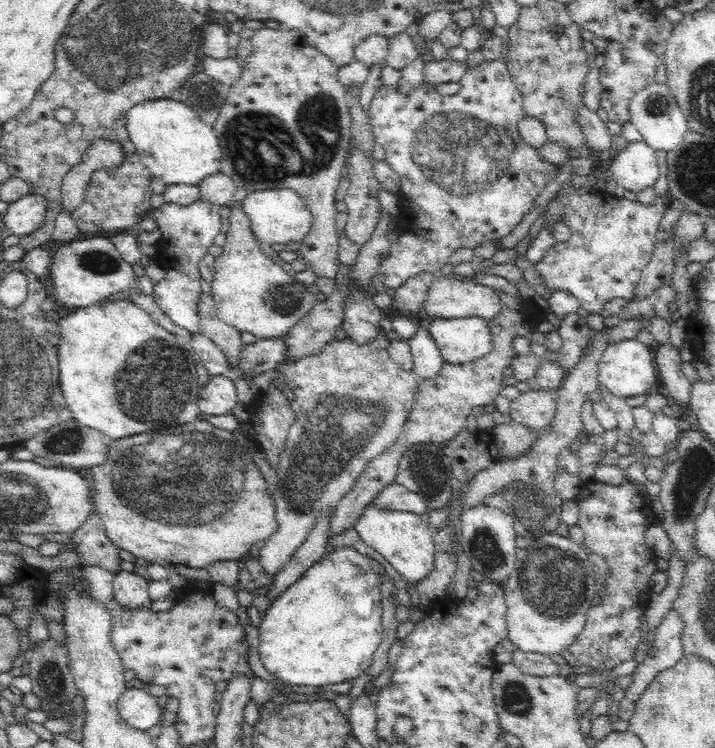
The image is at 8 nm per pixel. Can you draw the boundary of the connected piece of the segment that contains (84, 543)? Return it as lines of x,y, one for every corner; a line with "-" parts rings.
92,512
91,516
84,520
84,524
70,536
70,544
78,555
79,569
97,566
107,570
112,576
122,571
122,558
120,549
110,542
105,535
104,525

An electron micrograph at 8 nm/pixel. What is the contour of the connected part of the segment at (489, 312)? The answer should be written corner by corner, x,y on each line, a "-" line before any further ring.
437,276
428,289
422,313
428,321
433,319
478,317
490,322
501,312
502,294
503,292
498,292
497,294
496,289
488,288
488,286
482,286
481,284
460,282
460,280

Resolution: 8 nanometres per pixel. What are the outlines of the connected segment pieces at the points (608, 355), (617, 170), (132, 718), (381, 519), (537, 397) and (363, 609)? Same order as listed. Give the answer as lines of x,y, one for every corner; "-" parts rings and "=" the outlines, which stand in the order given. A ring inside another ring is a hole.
637,338
612,343
606,348
600,362
598,362
597,380
620,398
649,393
654,387
657,374
654,362
652,362
651,349
=
643,140
614,149
609,166
613,180
623,189
635,193
653,186
659,176
655,153
=
127,688
117,700
117,712
132,729
146,732
157,726
162,711
158,700
143,688
=
368,505
356,522
355,530
368,548
378,552
408,583
416,584
434,570
438,550
434,544
432,531
418,514
411,511
380,510
379,507
=
546,390
520,393
511,400
509,416
516,424
521,424
533,432
541,432
552,422
555,413
554,397
555,392
=
342,547
326,553
268,608
262,609
258,649
267,672
276,674
290,684
326,686
354,680
368,670
384,632
379,586
379,573
374,571
369,557
360,549

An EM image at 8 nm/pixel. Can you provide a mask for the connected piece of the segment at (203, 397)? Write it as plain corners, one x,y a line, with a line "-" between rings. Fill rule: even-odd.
212,376
198,393
202,417
230,414
237,403
233,381
226,376

